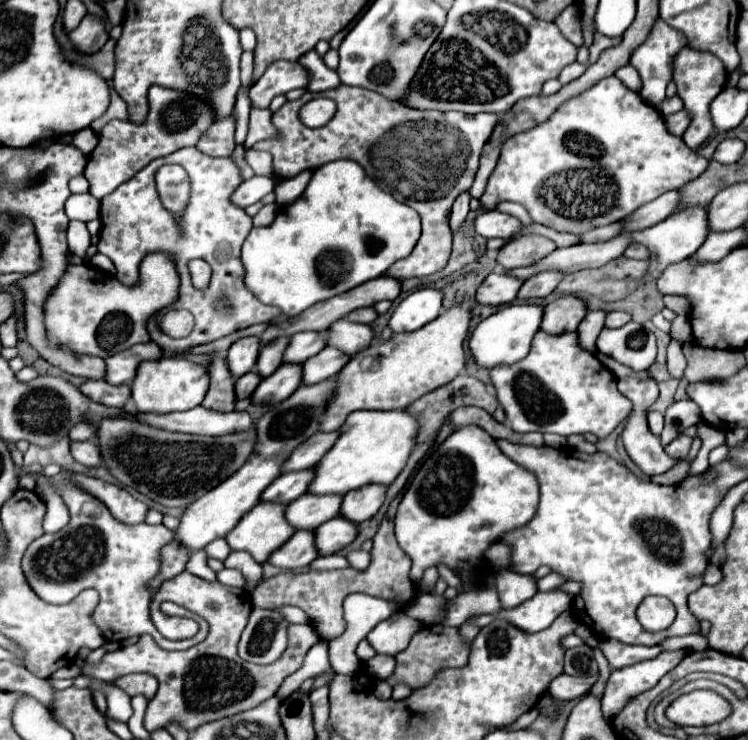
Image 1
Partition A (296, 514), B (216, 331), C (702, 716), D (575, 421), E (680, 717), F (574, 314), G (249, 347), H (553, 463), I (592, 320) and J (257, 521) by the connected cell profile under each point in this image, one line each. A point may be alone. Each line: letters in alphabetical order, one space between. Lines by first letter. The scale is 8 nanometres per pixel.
A
B
C E
D
F
G
H
I
J

